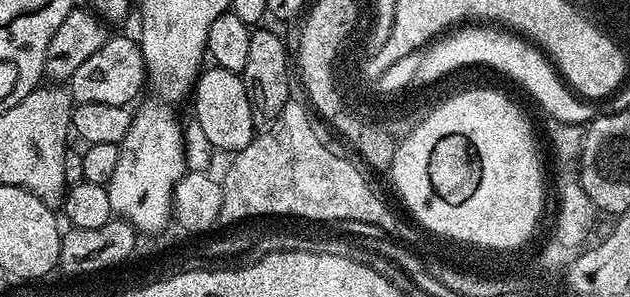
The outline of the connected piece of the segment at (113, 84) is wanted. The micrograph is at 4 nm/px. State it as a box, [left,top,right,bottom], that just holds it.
[69,36,148,106]

